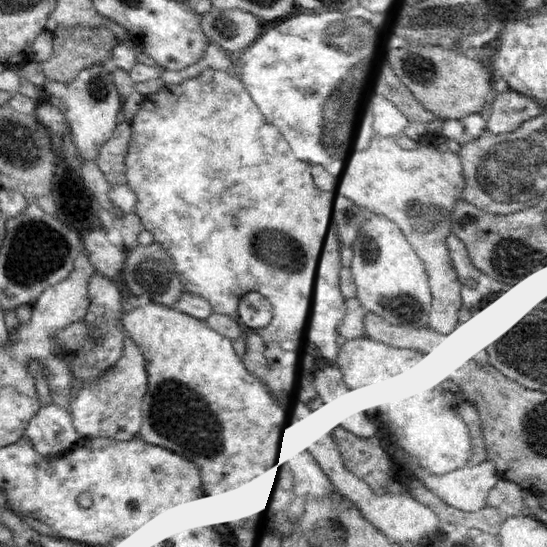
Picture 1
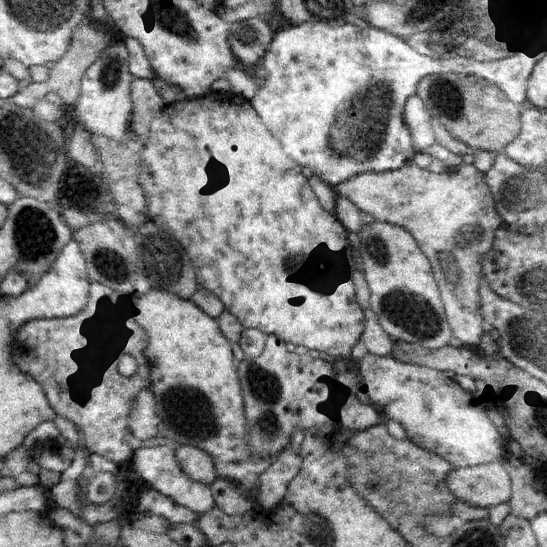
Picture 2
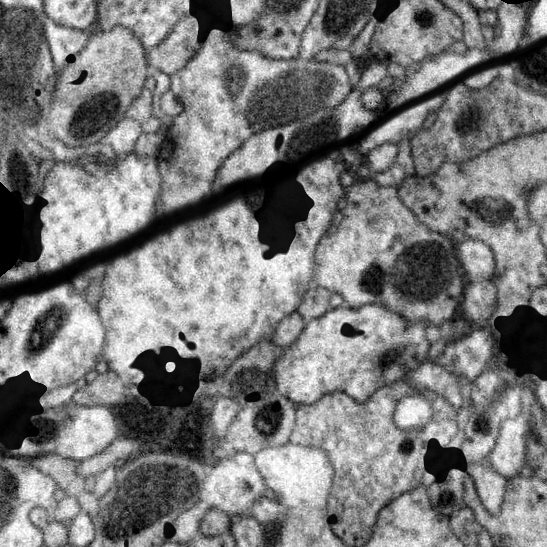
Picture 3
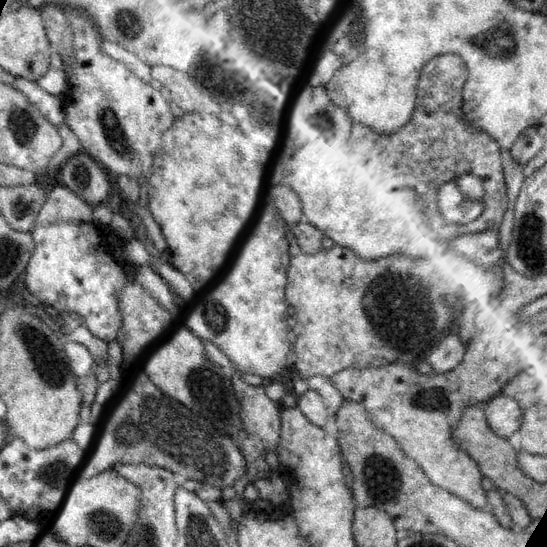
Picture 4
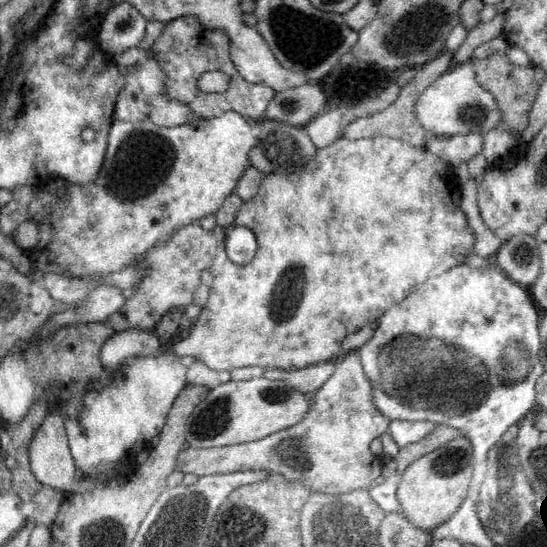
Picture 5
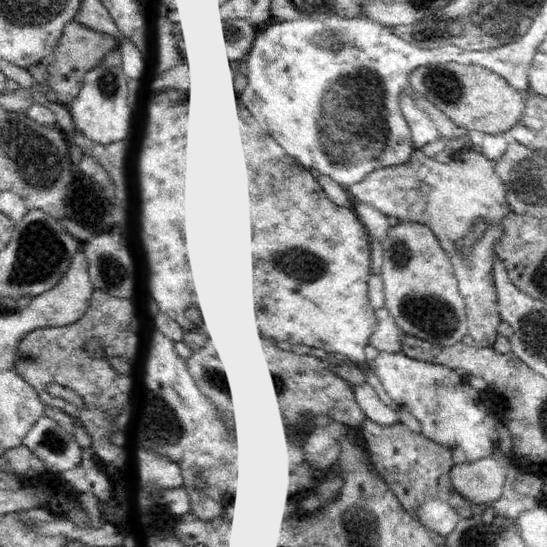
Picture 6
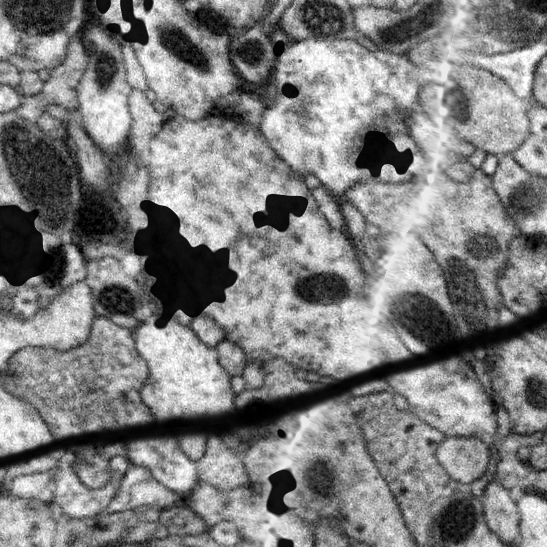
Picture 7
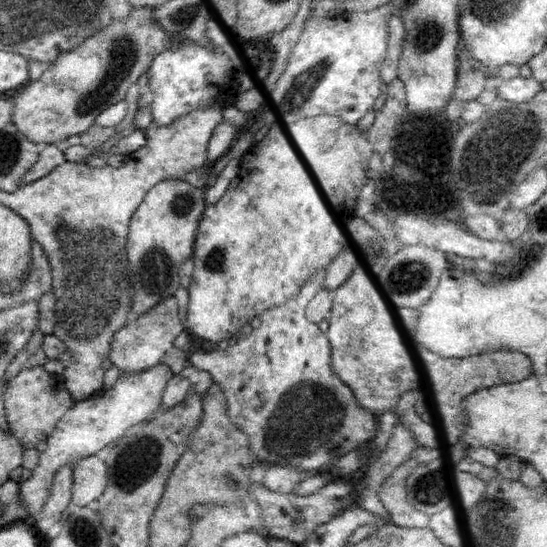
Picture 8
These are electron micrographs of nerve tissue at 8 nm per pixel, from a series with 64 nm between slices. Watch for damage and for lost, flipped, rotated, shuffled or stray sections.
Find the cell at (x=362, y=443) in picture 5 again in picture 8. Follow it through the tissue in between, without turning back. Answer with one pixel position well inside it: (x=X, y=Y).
(x=75, y=213)

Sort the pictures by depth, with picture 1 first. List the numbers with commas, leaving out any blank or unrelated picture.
1, 5, 6, 2, 7, 3, 4, 8

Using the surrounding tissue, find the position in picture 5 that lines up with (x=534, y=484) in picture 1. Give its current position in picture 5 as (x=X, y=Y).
(x=55, y=528)

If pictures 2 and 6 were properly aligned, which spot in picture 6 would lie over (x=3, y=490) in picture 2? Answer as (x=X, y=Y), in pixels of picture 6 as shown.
(x=8, y=488)

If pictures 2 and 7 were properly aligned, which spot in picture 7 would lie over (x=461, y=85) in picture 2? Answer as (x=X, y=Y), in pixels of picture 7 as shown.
(x=462, y=79)

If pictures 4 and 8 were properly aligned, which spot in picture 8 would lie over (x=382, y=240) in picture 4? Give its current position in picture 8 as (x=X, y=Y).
(x=353, y=373)

